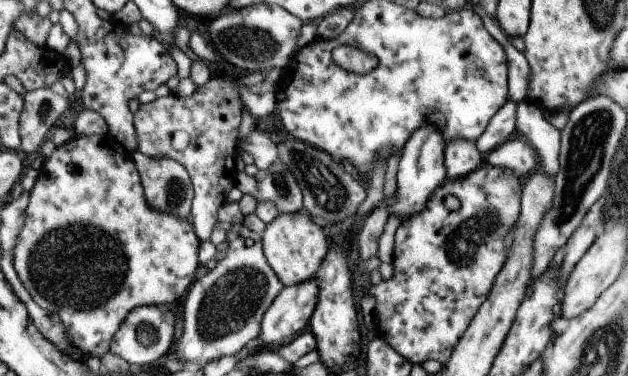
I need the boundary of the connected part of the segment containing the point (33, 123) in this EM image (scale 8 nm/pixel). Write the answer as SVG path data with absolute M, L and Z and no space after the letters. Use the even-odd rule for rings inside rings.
M50 88L29 92L25 97L25 112L21 116L22 152L32 156L40 150L44 138L70 108L69 96L60 96Z

